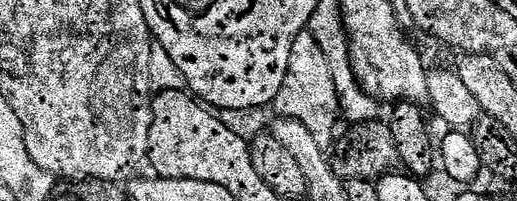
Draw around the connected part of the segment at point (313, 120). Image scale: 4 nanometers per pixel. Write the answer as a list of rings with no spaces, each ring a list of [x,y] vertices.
[[[302,34],[295,38],[291,46],[291,58],[287,62],[287,78],[283,78],[275,108],[281,111],[279,113],[284,119],[294,120],[305,126],[322,150],[328,149],[328,144],[333,140],[333,131],[339,123],[340,104],[327,58],[314,36]]]

